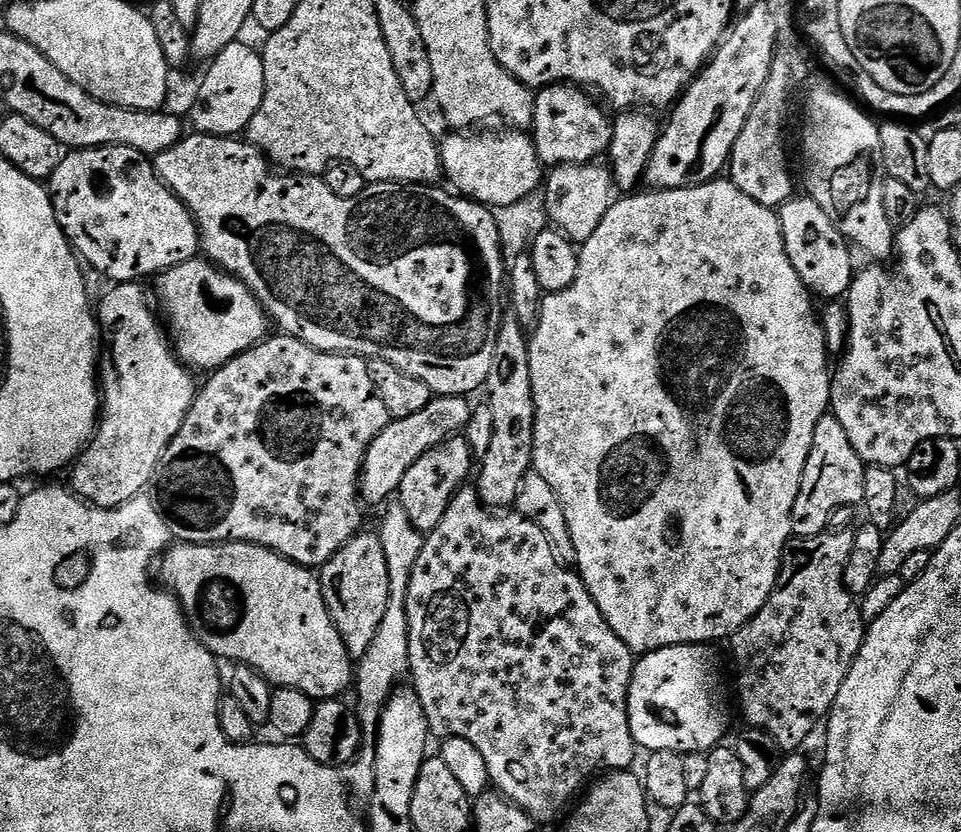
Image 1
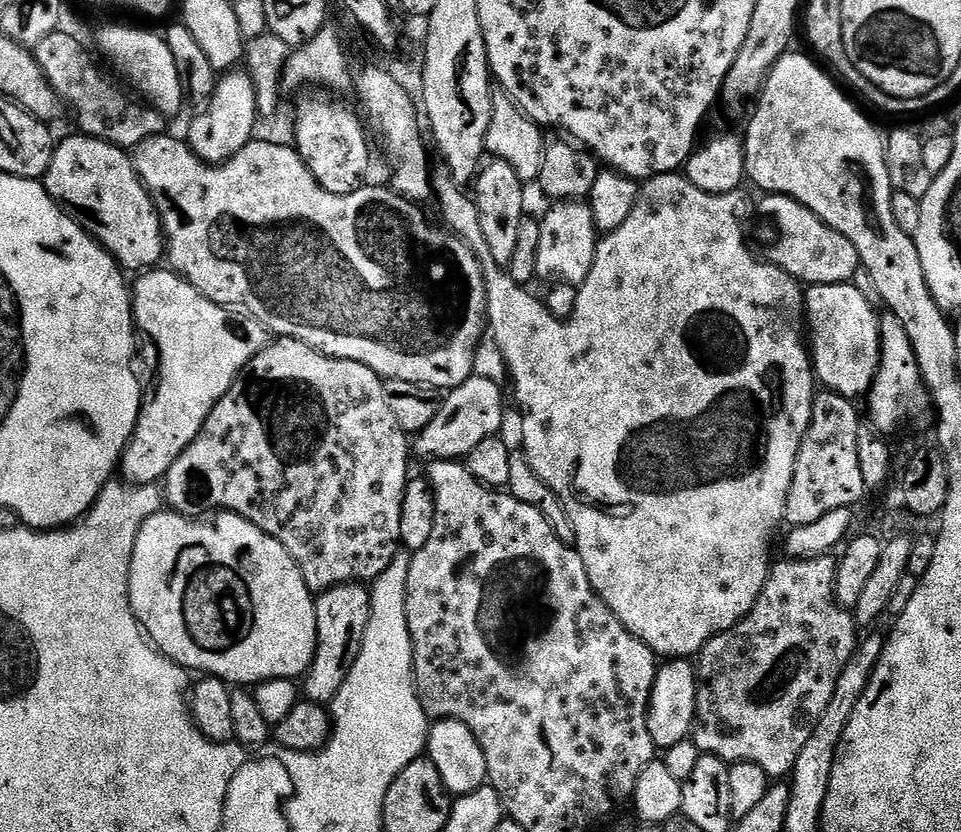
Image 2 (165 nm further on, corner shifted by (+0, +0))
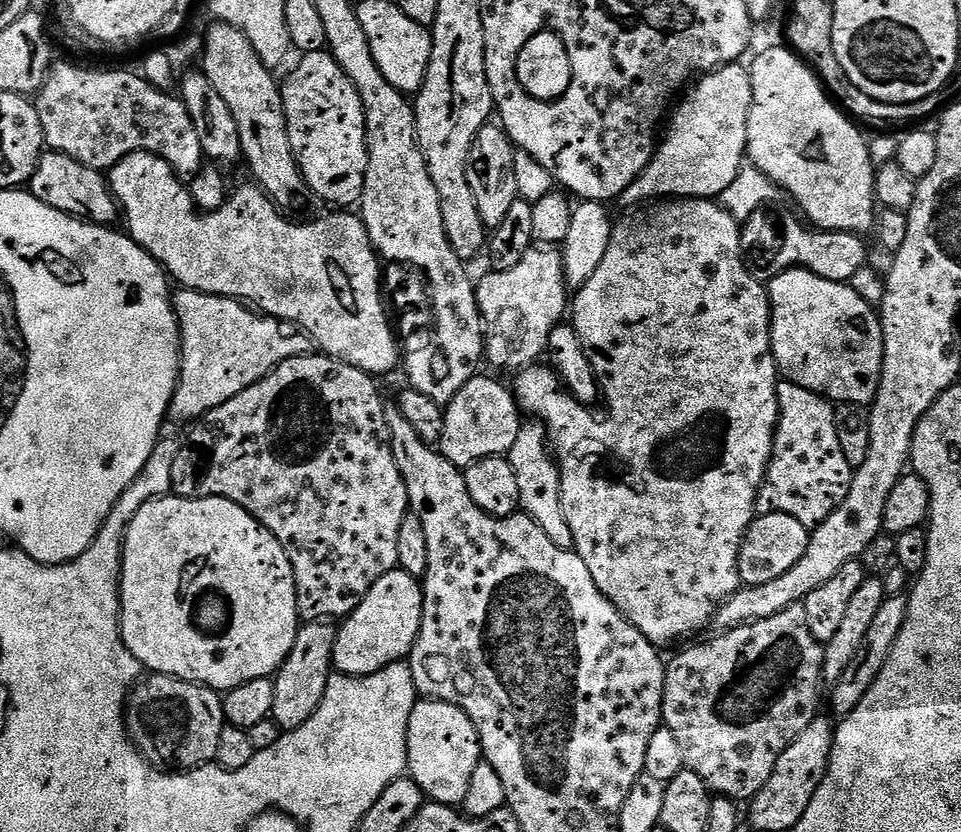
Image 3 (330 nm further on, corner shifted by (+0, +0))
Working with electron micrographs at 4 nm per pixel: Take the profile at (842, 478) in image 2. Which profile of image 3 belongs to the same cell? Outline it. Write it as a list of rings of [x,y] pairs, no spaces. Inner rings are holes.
[[[787,382],[780,384],[778,394],[780,421],[772,461],[764,475],[764,485],[760,487],[758,508],[761,513],[790,514],[790,518],[798,518],[802,526],[815,530],[846,502],[854,469],[842,450],[836,408],[825,397]]]

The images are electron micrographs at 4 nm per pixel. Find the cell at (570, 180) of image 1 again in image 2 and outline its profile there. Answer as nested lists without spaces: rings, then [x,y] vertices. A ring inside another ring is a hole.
[[[578,200],[553,203],[548,213],[540,220],[535,275],[539,279],[552,279],[552,282],[573,286],[583,284],[590,274],[590,266],[594,266],[597,243],[598,233],[587,203]]]

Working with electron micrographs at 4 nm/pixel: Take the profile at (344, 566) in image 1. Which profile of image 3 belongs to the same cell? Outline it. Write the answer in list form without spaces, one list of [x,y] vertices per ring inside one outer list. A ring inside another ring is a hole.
[[[327,620],[305,623],[296,636],[286,662],[277,670],[274,677],[274,706],[271,719],[275,720],[284,732],[292,732],[298,726],[302,726],[302,722],[306,722],[306,718],[310,718],[310,714],[318,710],[326,694],[328,679],[334,674],[332,659],[337,631],[337,625]]]

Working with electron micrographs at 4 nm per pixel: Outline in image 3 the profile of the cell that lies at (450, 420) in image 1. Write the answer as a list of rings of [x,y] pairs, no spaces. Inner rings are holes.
[[[477,374],[466,381],[462,390],[444,408],[444,429],[438,451],[458,469],[491,456],[507,456],[522,427],[522,409],[515,395],[504,384]]]

